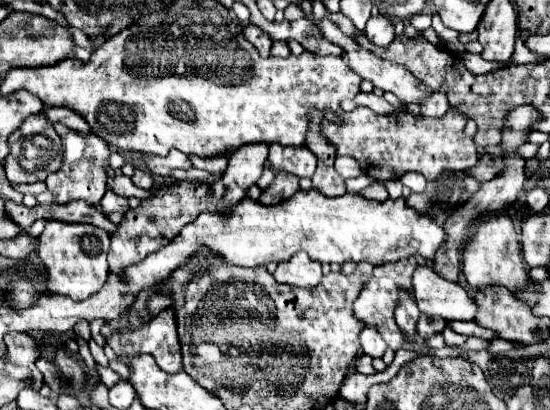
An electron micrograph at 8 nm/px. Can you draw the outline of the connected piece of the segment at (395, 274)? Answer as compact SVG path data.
M407 257L407 259L403 259L403 261L383 263L383 265L379 265L379 267L375 267L371 279L365 283L365 287L361 289L359 297L357 297L355 303L353 303L353 313L355 313L355 317L357 317L363 325L367 325L367 327L375 327L377 333L385 339L385 343L387 343L393 351L407 347L407 345L403 343L403 337L399 335L399 327L397 327L397 323L395 323L393 313L395 313L395 307L399 305L399 291L407 291L409 295L415 295L413 283L411 283L415 269L417 269L415 257Z

